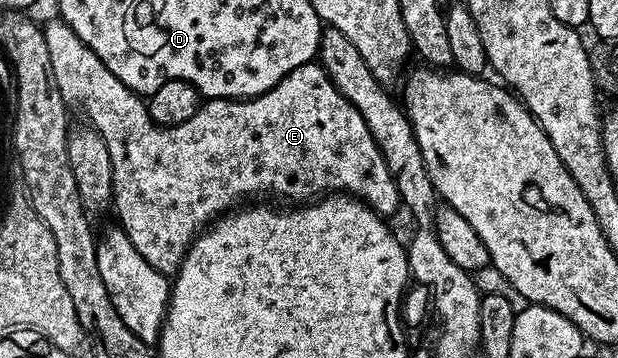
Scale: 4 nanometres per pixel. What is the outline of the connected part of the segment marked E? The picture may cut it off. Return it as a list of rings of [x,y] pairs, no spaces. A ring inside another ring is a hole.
[[[53,16],[49,23],[44,23],[43,29],[45,31],[45,39],[47,40],[47,53],[51,55],[51,72],[55,76],[55,84],[61,89],[63,100],[70,107],[78,106],[89,117],[86,118],[88,125],[100,132],[101,138],[107,144],[107,152],[111,152],[113,206],[115,211],[117,210],[118,216],[121,217],[119,225],[122,230],[127,232],[131,244],[135,244],[139,256],[143,256],[143,260],[147,260],[147,264],[151,264],[151,268],[155,268],[161,274],[166,276],[176,275],[177,270],[181,267],[182,260],[185,259],[185,253],[188,252],[189,245],[192,244],[194,238],[222,212],[232,211],[238,204],[244,203],[246,200],[256,199],[253,198],[256,194],[274,194],[277,198],[285,197],[289,201],[286,203],[289,204],[305,204],[318,196],[344,192],[354,198],[360,198],[376,214],[382,216],[390,216],[389,214],[396,212],[397,206],[399,210],[399,207],[402,205],[401,197],[397,191],[397,179],[391,176],[391,172],[383,160],[383,152],[375,144],[375,140],[371,136],[363,116],[339,93],[333,81],[323,72],[319,72],[319,66],[316,61],[308,62],[299,68],[295,68],[290,74],[283,76],[283,80],[279,80],[279,84],[275,84],[275,88],[263,92],[257,98],[243,98],[240,100],[211,98],[197,109],[195,116],[191,116],[191,120],[183,120],[183,124],[178,126],[163,127],[156,126],[149,118],[149,108],[143,101],[142,95],[134,94],[131,88],[127,88],[127,84],[119,81],[105,67],[103,60],[99,60],[99,56],[95,56],[95,52],[91,52],[91,48],[87,48],[87,44],[83,44],[83,40],[79,40],[79,36],[75,36],[72,28],[66,22],[62,22],[60,17]]]

